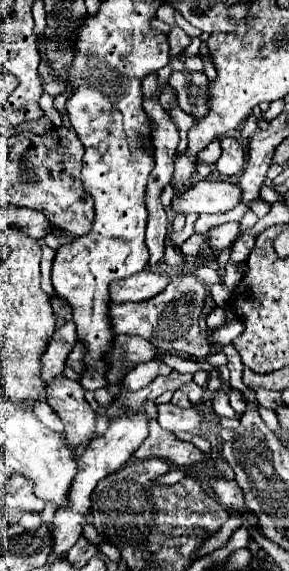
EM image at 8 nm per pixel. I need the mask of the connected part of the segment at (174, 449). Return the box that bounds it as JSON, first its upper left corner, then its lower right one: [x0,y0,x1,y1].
[133,419,203,469]

